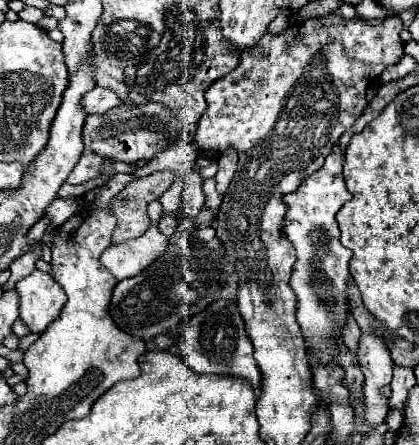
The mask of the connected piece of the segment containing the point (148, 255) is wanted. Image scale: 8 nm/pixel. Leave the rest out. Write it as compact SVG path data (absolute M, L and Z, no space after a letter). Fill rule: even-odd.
M153 222L143 236L127 240L123 244L109 246L99 256L99 262L117 280L125 280L143 272L155 258L163 255L165 248L167 248L167 236L163 236L159 232L157 223Z

